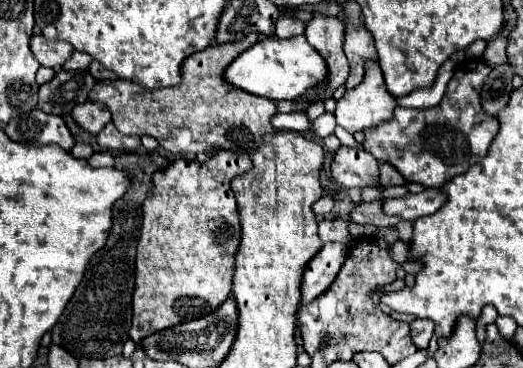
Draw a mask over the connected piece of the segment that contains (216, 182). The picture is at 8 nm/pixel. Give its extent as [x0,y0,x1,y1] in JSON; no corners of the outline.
[130,150,252,342]

